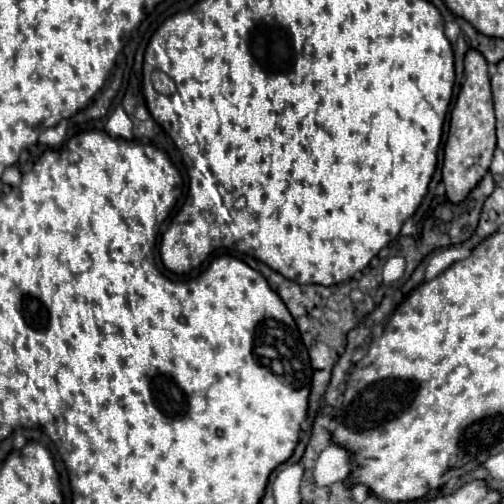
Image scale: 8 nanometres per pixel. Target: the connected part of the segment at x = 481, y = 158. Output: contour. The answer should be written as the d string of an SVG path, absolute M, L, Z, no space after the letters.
M470 48L464 56L464 74L466 82L458 94L454 110L450 114L450 132L444 144L444 162L442 162L442 182L446 186L446 196L450 202L462 202L468 192L482 180L488 172L492 154L496 148L496 134L494 134L494 104L490 92L490 74L486 58Z

